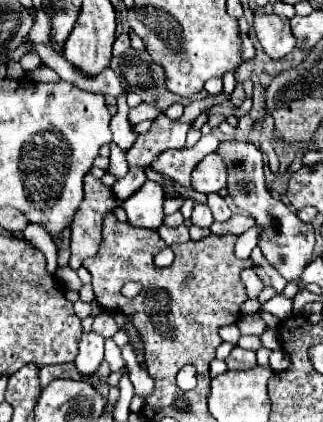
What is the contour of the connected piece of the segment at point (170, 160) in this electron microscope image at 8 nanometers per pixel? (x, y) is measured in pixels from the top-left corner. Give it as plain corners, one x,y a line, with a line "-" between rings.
214,134
202,136
192,148
182,148
182,150
164,150
154,162
152,168
160,174
166,174
174,178
180,186
192,188
192,172
196,164
208,156
210,152
218,150
220,140

